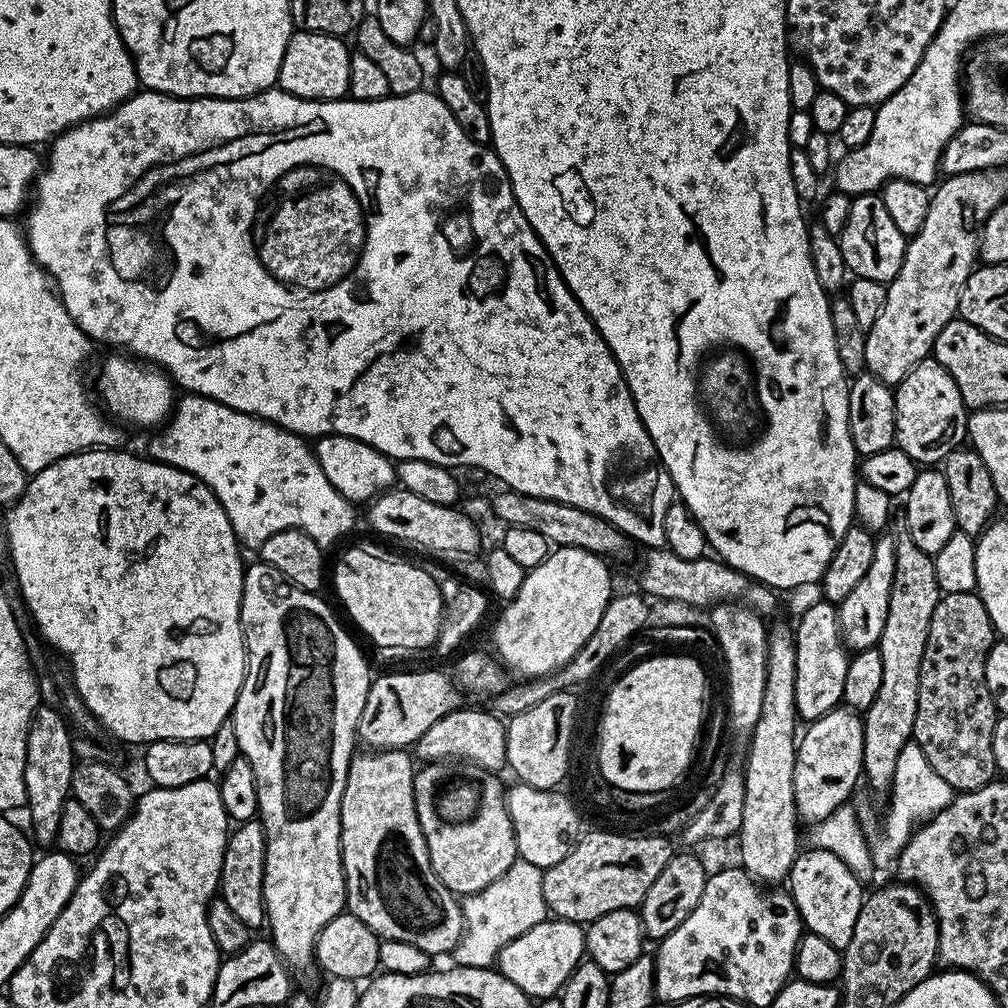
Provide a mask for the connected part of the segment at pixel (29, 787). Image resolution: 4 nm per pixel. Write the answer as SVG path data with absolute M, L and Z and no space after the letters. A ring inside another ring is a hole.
M37 706L32 715L26 738L26 798L33 818L31 835L35 843L56 844L62 806L73 795L71 778L78 763L74 732L63 711L56 706Z

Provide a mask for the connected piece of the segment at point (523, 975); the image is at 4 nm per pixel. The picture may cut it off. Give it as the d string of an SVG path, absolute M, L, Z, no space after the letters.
M549 918L500 949L495 967L530 998L541 1001L555 997L576 965L585 959L584 934L585 929L579 924Z

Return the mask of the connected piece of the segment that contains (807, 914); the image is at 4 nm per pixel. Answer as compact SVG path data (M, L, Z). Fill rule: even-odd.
M813 846L808 850L809 852L801 851L797 855L796 861L792 863L792 869L788 871L786 881L787 891L796 904L805 929L818 934L818 938L826 938L826 942L830 942L830 946L843 950L850 942L850 937L854 935L854 922L858 922L858 910L862 910L864 905L865 889L860 889L862 881L852 872L850 866L846 862L842 862L836 854L832 854L830 850Z

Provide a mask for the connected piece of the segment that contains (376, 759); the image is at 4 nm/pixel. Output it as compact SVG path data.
M360 750L353 755L350 766L348 767L348 777L346 778L346 786L342 790L342 802L340 803L340 857L342 858L342 866L344 867L344 890L346 893L346 908L353 916L357 916L362 922L366 922L366 926L370 926L370 930L374 930L377 936L385 940L397 940L398 942L410 942L410 946L418 946L418 950L422 950L429 958L436 958L443 952L448 954L455 953L456 944L460 941L460 937L464 934L464 910L461 901L448 889L443 882L438 878L438 874L434 874L434 866L430 866L430 854L426 850L426 838L422 834L422 826L418 822L418 814L414 806L414 778L416 777L417 769L414 765L414 760L407 751L404 750Z

